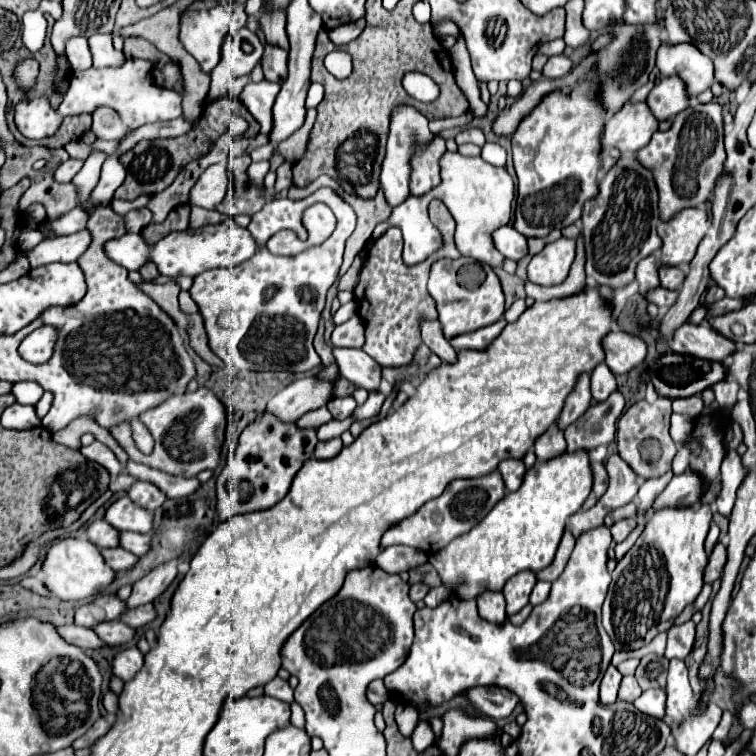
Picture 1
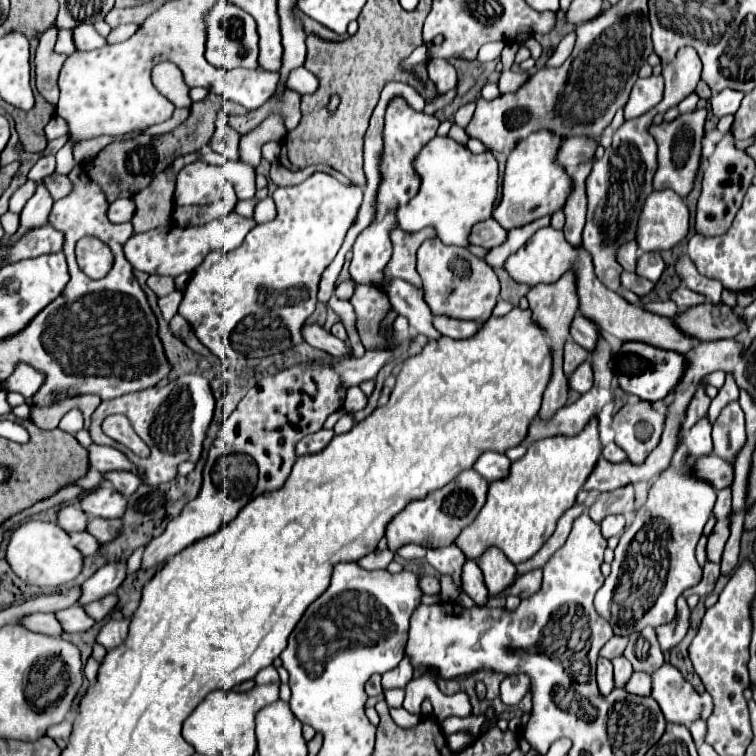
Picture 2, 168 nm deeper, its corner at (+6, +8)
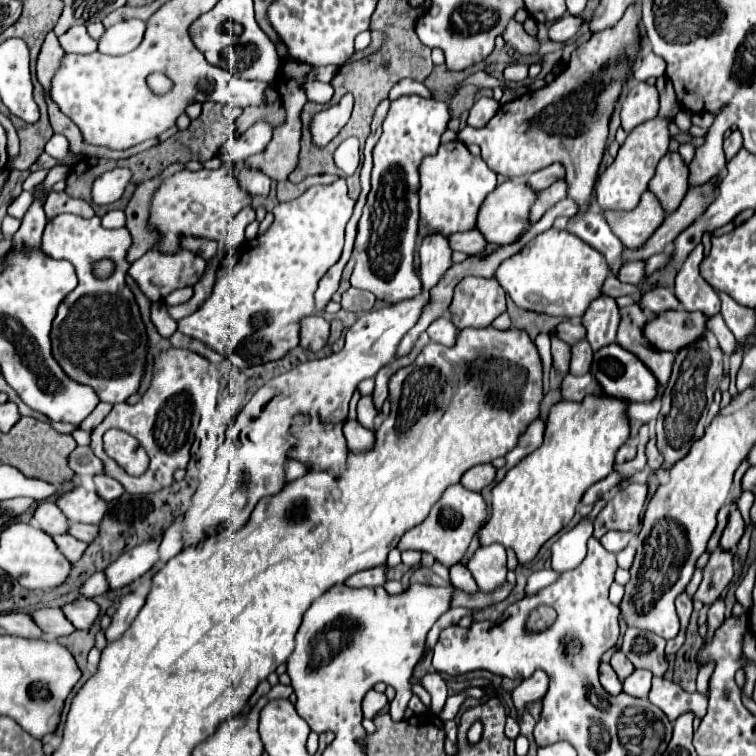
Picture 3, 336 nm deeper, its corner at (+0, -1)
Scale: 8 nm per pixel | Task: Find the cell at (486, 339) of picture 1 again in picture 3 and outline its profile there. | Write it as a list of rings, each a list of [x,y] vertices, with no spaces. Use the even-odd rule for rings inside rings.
[[[440,317],[440,319],[436,319],[436,321],[426,329],[426,333],[430,335],[432,341],[442,343],[442,345],[446,345],[446,347],[454,347],[460,331],[458,331],[458,327],[456,327],[448,317]]]

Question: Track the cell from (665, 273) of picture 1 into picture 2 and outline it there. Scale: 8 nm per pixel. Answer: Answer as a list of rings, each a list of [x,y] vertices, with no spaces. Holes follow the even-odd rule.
[[[642,254],[636,260],[636,274],[644,276],[652,282],[658,282],[658,278],[664,272],[664,260],[660,258],[660,254]]]

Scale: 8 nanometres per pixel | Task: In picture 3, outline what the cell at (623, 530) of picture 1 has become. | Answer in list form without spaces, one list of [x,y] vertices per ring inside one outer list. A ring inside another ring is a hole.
[[[608,531],[600,541],[608,551],[618,553],[628,545],[630,539],[632,539],[632,533],[628,533],[628,531]]]

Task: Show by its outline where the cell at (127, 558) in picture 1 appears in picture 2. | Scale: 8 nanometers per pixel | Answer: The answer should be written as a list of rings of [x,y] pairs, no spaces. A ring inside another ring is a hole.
[[[76,532],[76,534],[70,534],[70,542],[84,554],[84,556],[92,556],[94,550],[98,550],[100,544],[96,544],[96,538],[88,532]]]

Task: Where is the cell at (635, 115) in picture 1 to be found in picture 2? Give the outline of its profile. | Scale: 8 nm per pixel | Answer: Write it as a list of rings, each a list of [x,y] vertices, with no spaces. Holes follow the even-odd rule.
[[[568,138],[562,142],[556,154],[556,164],[562,166],[568,174],[572,174],[580,162],[592,158],[592,154],[596,152],[596,146],[598,144],[592,142],[590,138]]]

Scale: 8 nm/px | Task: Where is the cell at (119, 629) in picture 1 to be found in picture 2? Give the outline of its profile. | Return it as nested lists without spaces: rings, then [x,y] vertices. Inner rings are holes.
[[[70,606],[66,610],[58,610],[56,620],[60,622],[64,632],[84,632],[94,626],[94,620],[84,610],[80,610],[80,606]]]

